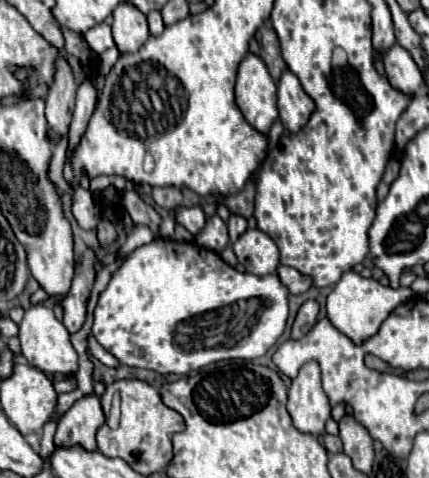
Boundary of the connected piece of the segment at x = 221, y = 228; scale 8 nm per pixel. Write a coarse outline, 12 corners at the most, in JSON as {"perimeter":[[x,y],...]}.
{"perimeter":[[207,218],[195,242],[221,254],[229,244],[227,224]]}

